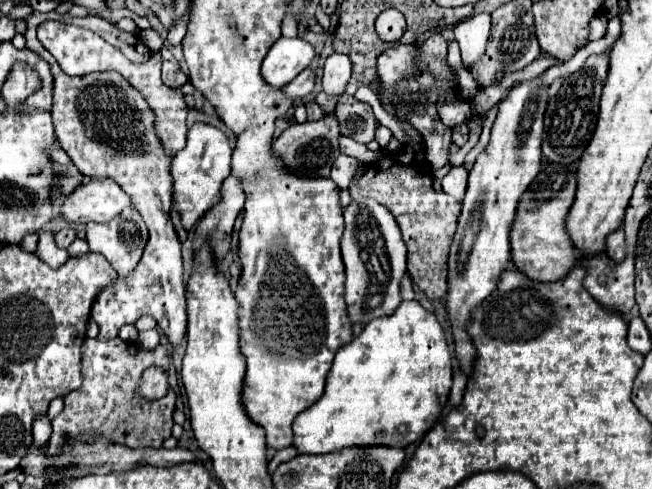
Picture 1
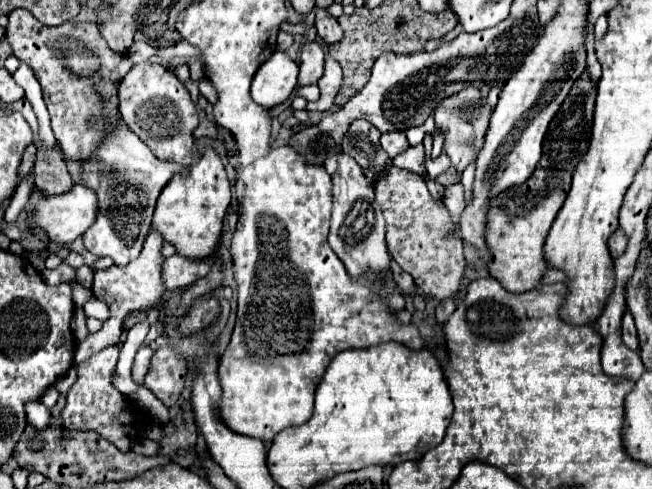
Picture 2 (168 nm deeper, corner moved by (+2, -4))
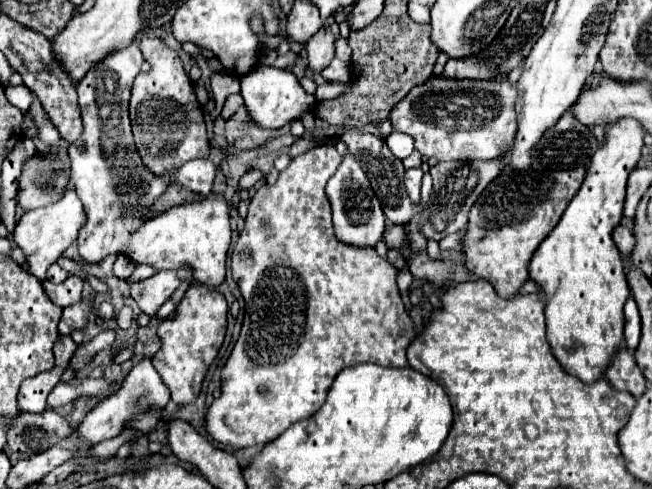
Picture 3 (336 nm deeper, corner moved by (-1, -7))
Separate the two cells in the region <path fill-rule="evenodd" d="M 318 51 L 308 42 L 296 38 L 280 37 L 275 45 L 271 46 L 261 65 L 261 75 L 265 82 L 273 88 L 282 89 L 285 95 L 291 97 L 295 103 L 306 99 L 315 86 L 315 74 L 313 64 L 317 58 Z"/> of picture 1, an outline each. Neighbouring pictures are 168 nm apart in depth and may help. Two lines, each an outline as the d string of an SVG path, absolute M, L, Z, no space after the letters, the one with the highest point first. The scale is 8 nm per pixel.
M280 37L267 52L261 65L261 75L269 86L282 89L301 71L313 65L317 54L314 46L300 37Z
M313 65L308 66L305 70L301 71L296 78L289 82L285 87L282 87L282 92L285 95L291 97L295 103L306 99L311 93L315 86L315 74Z

